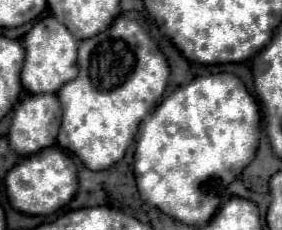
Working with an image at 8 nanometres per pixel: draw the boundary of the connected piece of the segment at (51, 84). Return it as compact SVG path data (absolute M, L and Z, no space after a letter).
M46 17L38 21L22 39L26 49L26 59L22 67L22 85L30 93L56 93L64 83L78 75L76 49L78 41L70 35L70 31L56 21L54 17Z

